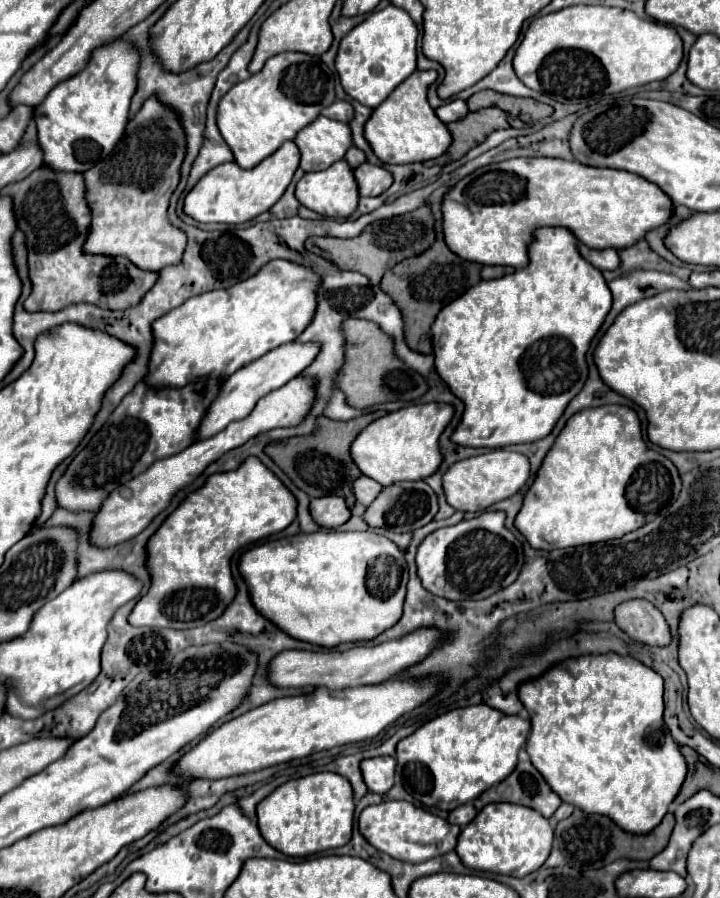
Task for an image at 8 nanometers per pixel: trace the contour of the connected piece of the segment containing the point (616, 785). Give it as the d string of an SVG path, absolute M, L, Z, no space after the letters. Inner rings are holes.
M617 653L581 655L581 657L571 657L571 659L565 659L565 661L557 663L557 665L553 665L551 669L547 669L537 679L523 681L517 691L519 691L521 703L529 711L529 719L531 719L531 733L527 737L527 743L525 743L529 759L541 771L541 775L547 779L547 783L551 783L551 789L563 801L575 803L587 813L607 815L617 825L621 825L625 831L631 831L631 833L649 833L653 827L657 827L661 823L661 819L667 813L669 803L679 793L679 787L681 787L681 783L683 783L683 779L687 775L687 763L685 763L685 759L683 759L683 755L679 751L679 745L671 739L669 731L665 729L665 723L663 723L663 679L659 675L655 675L655 671L651 671L647 665L635 661L633 657L621 657Z

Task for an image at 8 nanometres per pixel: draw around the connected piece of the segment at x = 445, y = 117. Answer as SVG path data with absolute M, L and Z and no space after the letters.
M455 99L455 101L445 103L445 105L441 105L441 107L435 109L435 115L437 115L443 123L457 121L457 119L461 119L465 113L467 113L467 103L465 103L463 99Z

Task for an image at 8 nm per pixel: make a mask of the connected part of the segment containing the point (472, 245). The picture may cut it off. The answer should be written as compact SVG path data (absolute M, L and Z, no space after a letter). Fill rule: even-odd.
M517 157L493 163L473 171L457 181L443 197L443 235L447 247L465 261L479 265L503 265L521 269L529 263L527 245L539 227L565 227L581 243L593 249L629 247L649 229L665 223L673 211L671 199L653 183L621 169L601 169L581 165L579 161L563 161L555 157Z

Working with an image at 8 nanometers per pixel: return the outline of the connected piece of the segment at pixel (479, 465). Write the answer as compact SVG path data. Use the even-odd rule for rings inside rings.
M495 449L483 455L475 455L463 461L453 463L443 473L443 493L447 503L457 511L485 511L493 503L499 503L513 493L517 493L525 481L529 479L529 461L525 455L507 451L507 449Z

